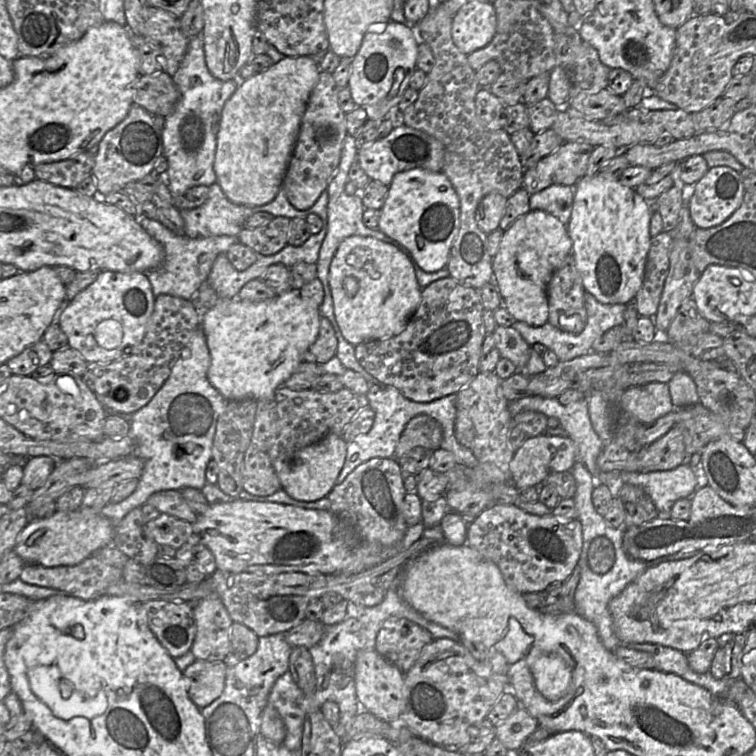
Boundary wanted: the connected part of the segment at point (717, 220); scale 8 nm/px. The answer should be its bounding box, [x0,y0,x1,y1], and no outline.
[689,166,744,229]

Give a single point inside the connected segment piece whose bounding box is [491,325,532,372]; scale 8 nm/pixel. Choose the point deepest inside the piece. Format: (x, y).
(511, 345)

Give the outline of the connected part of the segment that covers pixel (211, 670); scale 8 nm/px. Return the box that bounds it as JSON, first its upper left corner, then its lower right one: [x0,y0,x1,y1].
[183,660,226,709]

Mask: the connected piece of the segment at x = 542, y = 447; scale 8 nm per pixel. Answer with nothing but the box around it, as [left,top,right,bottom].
[510,436,577,490]

